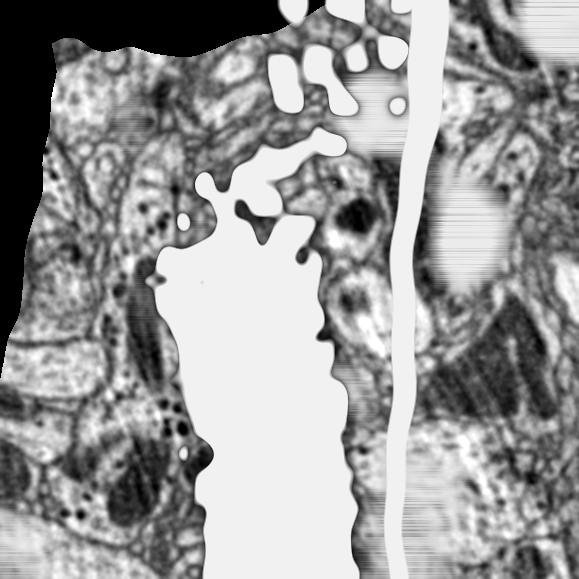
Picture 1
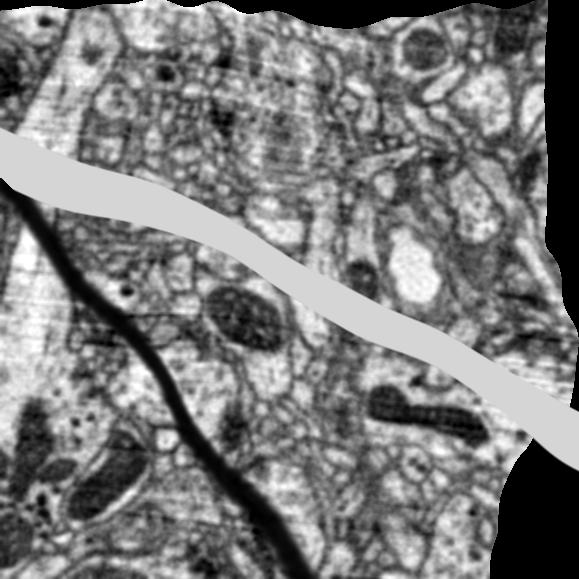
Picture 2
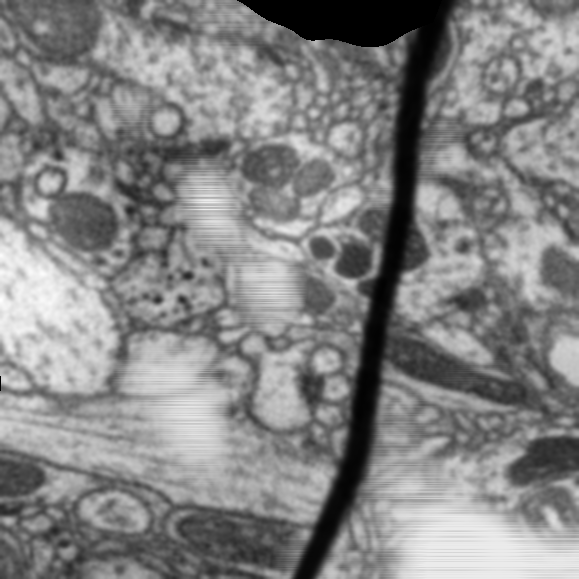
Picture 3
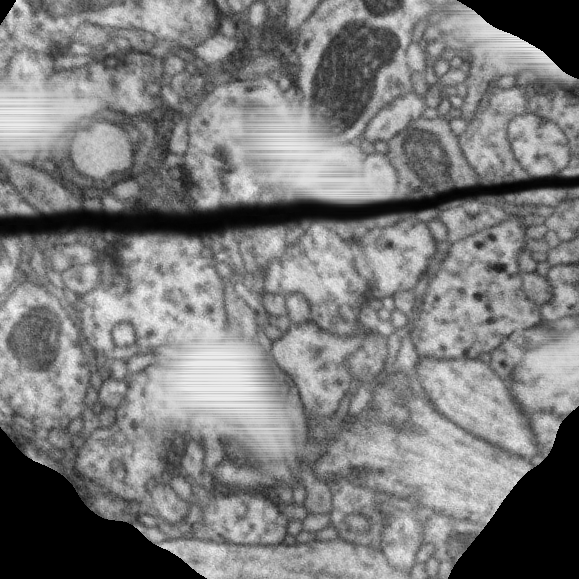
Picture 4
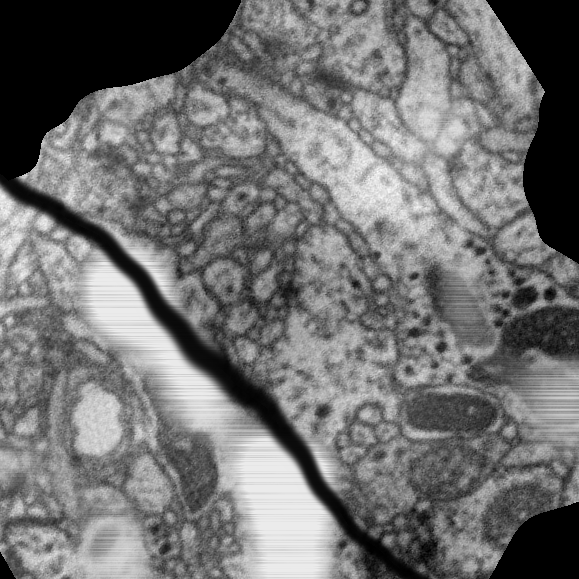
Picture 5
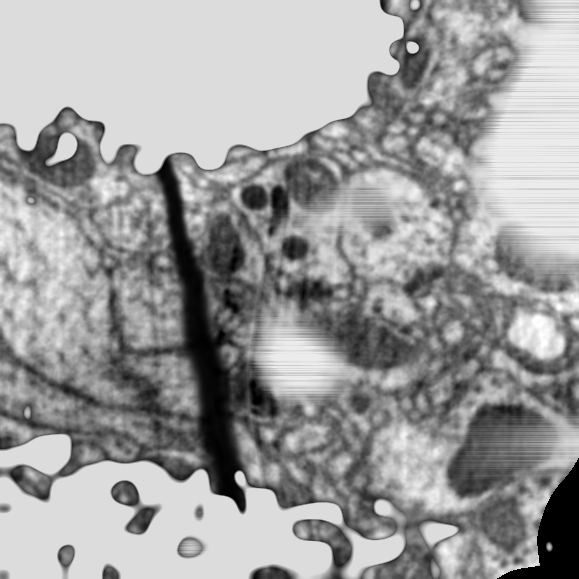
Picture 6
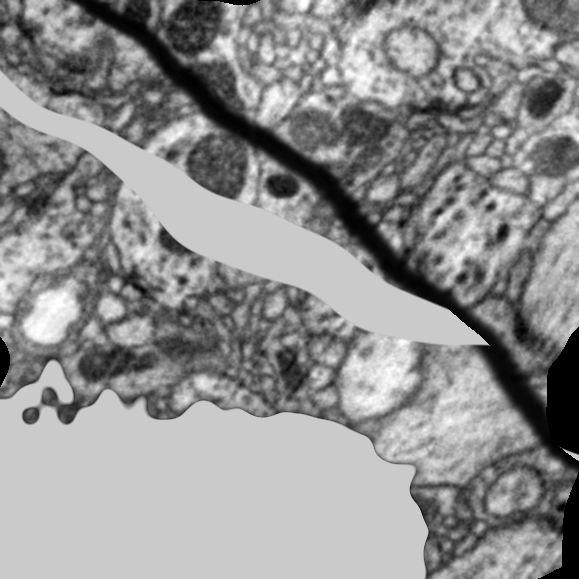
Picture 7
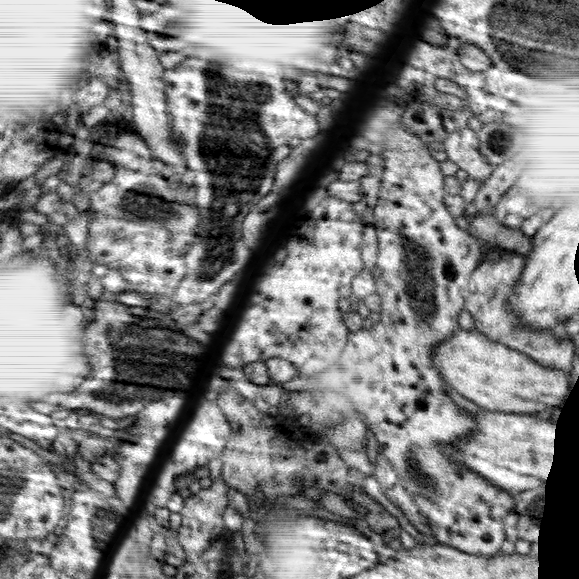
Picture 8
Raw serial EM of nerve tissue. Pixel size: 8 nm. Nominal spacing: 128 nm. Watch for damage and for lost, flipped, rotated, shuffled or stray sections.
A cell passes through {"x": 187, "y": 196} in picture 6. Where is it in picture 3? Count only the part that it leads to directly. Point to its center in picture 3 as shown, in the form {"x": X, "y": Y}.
{"x": 287, "y": 250}

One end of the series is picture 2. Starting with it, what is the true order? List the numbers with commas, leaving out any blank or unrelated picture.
2, 5, 1, 8, 4, 7, 3, 6

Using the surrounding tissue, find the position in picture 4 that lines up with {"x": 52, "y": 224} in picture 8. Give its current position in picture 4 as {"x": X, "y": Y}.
{"x": 174, "y": 96}

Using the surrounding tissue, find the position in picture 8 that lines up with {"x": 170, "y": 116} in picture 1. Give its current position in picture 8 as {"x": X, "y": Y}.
{"x": 402, "y": 98}

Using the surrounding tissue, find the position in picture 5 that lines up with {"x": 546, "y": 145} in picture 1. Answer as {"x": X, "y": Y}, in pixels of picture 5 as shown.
{"x": 42, "y": 301}

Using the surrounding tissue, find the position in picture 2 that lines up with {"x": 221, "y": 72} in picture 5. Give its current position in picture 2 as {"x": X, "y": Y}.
{"x": 78, "y": 67}

